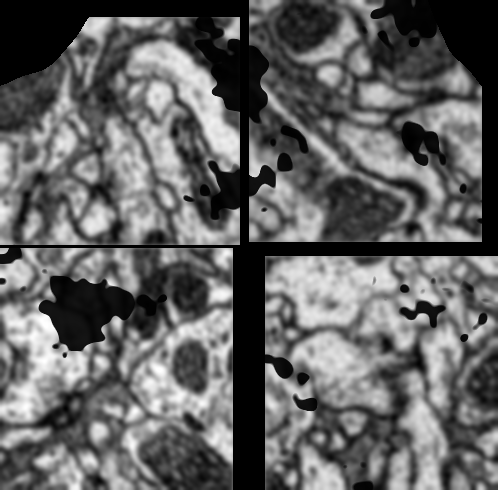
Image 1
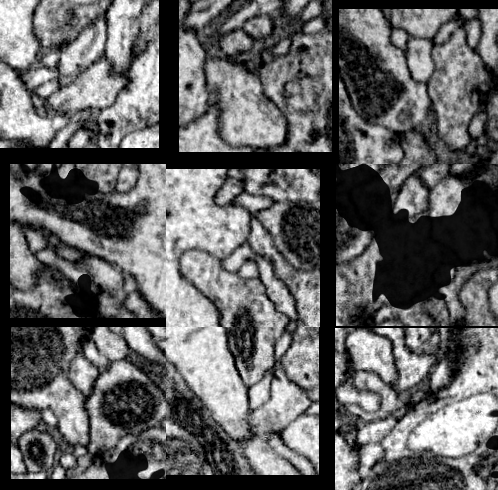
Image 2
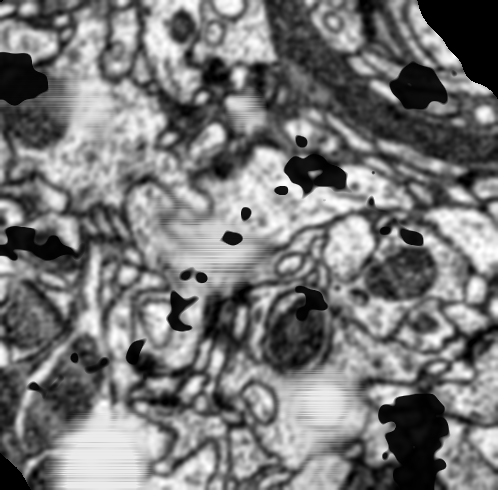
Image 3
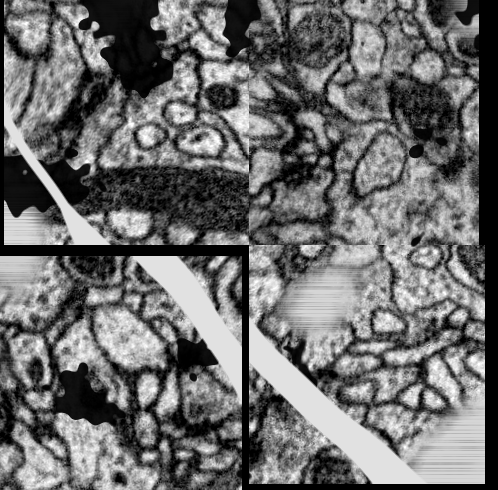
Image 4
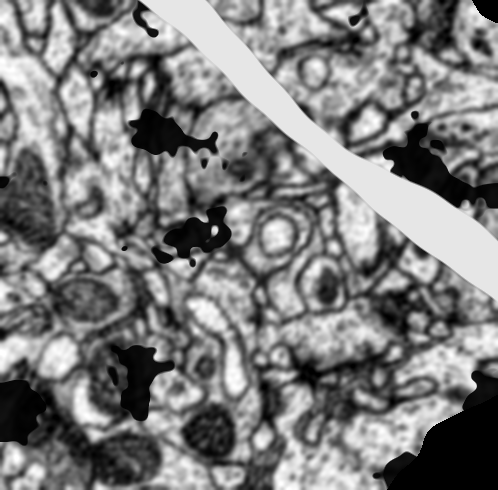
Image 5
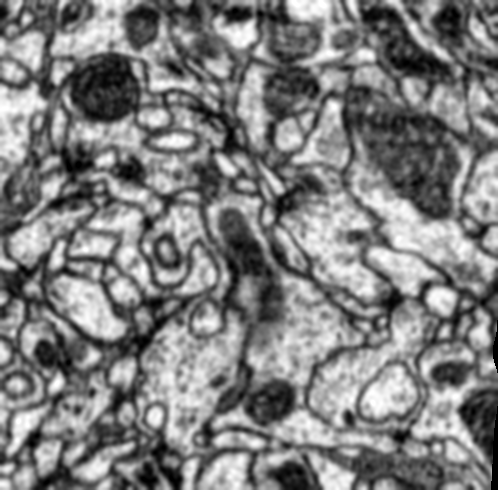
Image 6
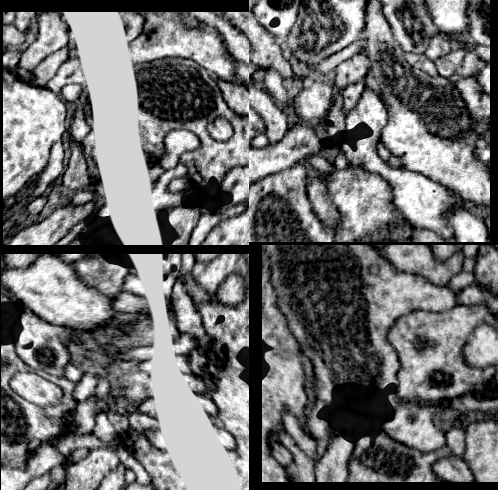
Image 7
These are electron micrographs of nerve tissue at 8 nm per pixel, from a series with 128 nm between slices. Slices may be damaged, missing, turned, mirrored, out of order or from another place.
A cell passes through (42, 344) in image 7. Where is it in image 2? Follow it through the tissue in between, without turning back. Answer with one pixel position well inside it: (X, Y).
(380, 87)

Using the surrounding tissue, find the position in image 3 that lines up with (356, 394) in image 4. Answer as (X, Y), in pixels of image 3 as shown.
(259, 402)

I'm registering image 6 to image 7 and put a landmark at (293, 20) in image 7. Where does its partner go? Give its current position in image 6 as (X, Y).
(243, 40)

